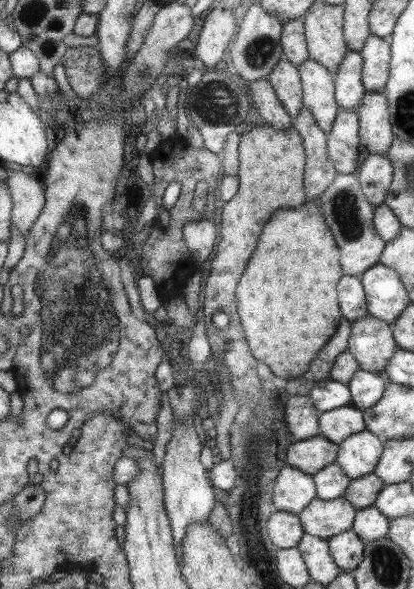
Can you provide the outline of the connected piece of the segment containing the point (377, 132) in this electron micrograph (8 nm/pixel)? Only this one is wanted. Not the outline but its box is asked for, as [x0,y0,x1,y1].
[357,92,392,156]

